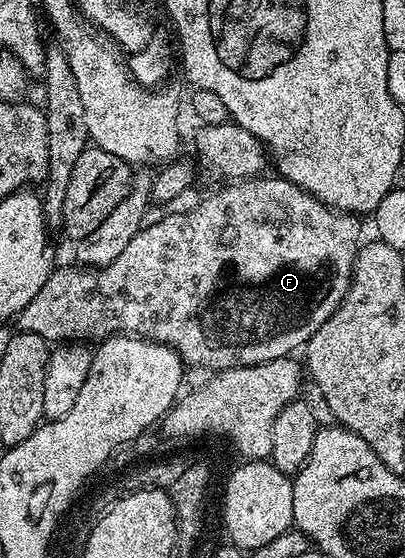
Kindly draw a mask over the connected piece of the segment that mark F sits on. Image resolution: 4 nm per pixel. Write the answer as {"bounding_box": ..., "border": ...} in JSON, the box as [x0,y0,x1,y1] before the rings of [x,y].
{"bounding_box":[17,174,362,370],"border":[[[277,174],[266,175],[227,183],[225,185],[227,188],[222,188],[211,196],[203,195],[199,205],[190,213],[173,212],[171,216],[158,218],[155,224],[147,223],[138,231],[136,238],[132,238],[132,242],[124,246],[121,254],[112,258],[108,266],[97,271],[86,266],[55,267],[48,282],[40,286],[40,294],[36,294],[36,298],[32,298],[32,302],[28,302],[28,306],[24,306],[24,310],[18,312],[17,331],[40,334],[40,338],[51,342],[91,342],[90,340],[101,342],[115,334],[136,336],[139,340],[154,340],[158,344],[170,345],[182,357],[183,365],[206,366],[215,370],[256,366],[290,356],[297,348],[299,351],[309,342],[312,334],[316,334],[316,330],[320,330],[320,326],[324,326],[324,322],[332,318],[344,294],[348,294],[350,281],[354,279],[354,263],[362,240],[360,239],[362,228],[358,225],[357,215],[328,207],[322,200],[317,200],[311,192],[306,192],[300,186],[282,179]]]}

